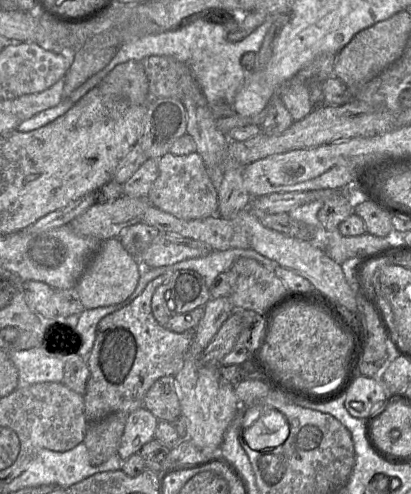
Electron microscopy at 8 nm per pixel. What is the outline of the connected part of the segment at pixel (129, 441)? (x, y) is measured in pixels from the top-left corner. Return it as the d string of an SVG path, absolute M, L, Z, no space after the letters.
M145 407L128 415L117 456L126 461L134 454L140 453L142 447L155 439L159 420Z

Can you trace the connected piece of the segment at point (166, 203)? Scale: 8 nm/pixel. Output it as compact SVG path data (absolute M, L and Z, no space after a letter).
M197 151L185 156L167 153L158 159L158 168L159 175L147 195L152 206L183 220L203 219L218 214L218 192Z

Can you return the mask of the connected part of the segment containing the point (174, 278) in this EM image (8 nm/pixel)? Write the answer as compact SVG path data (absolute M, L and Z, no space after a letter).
M178 270L171 274L164 295L166 309L171 315L204 307L211 299L210 289L202 276L193 270Z

